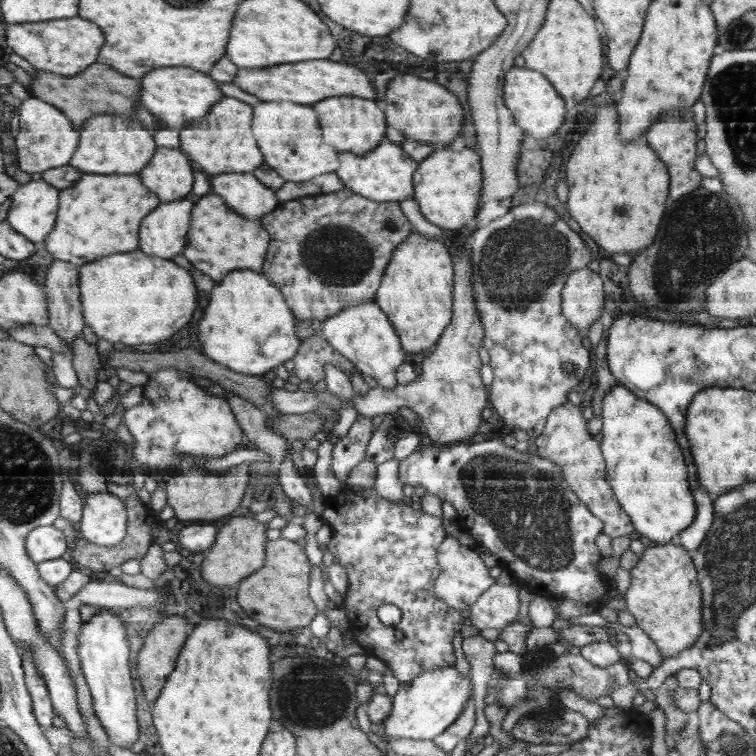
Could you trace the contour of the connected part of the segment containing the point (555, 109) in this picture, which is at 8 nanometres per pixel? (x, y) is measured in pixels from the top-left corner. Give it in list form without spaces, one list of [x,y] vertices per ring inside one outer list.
[[[526,67],[513,68],[506,75],[505,101],[518,125],[527,136],[542,139],[555,134],[564,124],[564,97],[557,91],[554,84],[541,72]]]

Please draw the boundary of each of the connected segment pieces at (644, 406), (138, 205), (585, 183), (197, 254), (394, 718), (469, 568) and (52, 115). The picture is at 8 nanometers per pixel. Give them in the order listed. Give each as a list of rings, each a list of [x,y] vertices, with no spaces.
[[[616,385],[603,398],[602,452],[608,467],[608,481],[622,508],[634,516],[634,528],[656,544],[668,544],[685,531],[697,516],[697,501],[688,484],[688,472],[672,425],[657,405],[642,399],[625,385]]]
[[[88,174],[84,176],[74,188],[62,192],[62,210],[58,228],[52,231],[46,240],[47,248],[58,260],[64,260],[71,264],[80,266],[106,259],[116,255],[118,252],[130,252],[141,248],[140,228],[148,214],[152,214],[162,200],[158,194],[154,194],[150,188],[144,186],[140,176],[100,176],[100,174]]]
[[[616,100],[598,107],[597,112],[596,122],[580,138],[566,164],[566,184],[570,188],[566,208],[582,232],[600,248],[611,254],[627,252],[633,258],[657,236],[665,214],[668,172],[645,135],[628,144],[621,140]]]
[[[210,194],[200,198],[198,208],[194,208],[194,228],[188,232],[188,244],[183,254],[188,264],[208,274],[215,285],[232,271],[252,269],[256,273],[261,273],[269,240],[269,234],[260,222],[246,220],[234,214],[232,210],[228,212],[222,198]]]
[[[455,665],[450,668],[424,672],[410,683],[402,683],[391,698],[393,705],[390,714],[381,723],[366,723],[372,737],[384,744],[387,738],[399,736],[417,740],[433,740],[460,716],[467,700],[472,697],[473,682],[458,673]]]
[[[446,536],[442,542],[442,552],[437,552],[437,555],[438,564],[442,564],[442,580],[438,580],[438,596],[442,596],[442,601],[451,608],[467,613],[477,603],[478,598],[493,586],[496,579],[488,574],[486,564],[476,552],[468,550],[467,546],[462,546],[453,537]]]
[[[36,96],[18,106],[20,134],[17,136],[21,169],[32,174],[46,173],[54,168],[66,166],[72,162],[74,154],[80,148],[80,132],[74,128],[74,122],[57,105],[50,104]]]

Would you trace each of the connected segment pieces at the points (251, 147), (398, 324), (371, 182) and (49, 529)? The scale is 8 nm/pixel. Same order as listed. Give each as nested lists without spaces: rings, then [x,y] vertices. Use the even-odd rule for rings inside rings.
[[[223,96],[210,108],[208,114],[186,124],[186,127],[179,132],[179,140],[181,152],[186,152],[186,156],[194,160],[197,169],[207,176],[208,174],[214,176],[226,173],[252,173],[254,168],[259,168],[260,164],[265,162],[262,160],[261,147],[257,145],[257,140],[253,136],[253,107],[236,98]]]
[[[411,232],[409,238],[397,247],[384,271],[375,302],[392,321],[406,352],[419,353],[433,346],[452,320],[452,256],[444,241],[429,238],[420,232]]]
[[[382,140],[374,151],[358,156],[350,152],[340,154],[340,167],[336,174],[341,177],[350,192],[360,193],[377,202],[391,202],[413,199],[413,175],[420,164],[414,161],[398,144]]]
[[[55,524],[36,528],[31,532],[27,542],[30,556],[38,564],[69,556],[71,551],[68,548],[66,537],[66,533],[56,528]]]

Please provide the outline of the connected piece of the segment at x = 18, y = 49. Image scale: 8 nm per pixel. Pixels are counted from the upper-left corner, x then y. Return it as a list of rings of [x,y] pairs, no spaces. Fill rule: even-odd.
[[[78,16],[73,19],[56,19],[42,22],[22,24],[8,24],[7,38],[9,46],[14,52],[27,58],[36,68],[48,72],[56,72],[64,76],[76,76],[88,70],[93,64],[99,62],[98,56],[106,44],[104,29],[86,17]]]

